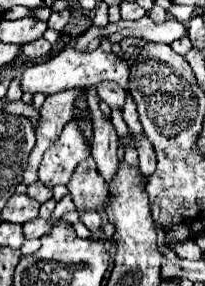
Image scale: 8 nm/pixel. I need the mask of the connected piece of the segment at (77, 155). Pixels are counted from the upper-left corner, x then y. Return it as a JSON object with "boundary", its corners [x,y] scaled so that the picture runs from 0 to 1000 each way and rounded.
{"boundary":[[[327,430],[298,479],[220,528],[190,577],[190,640],[259,661],[268,647],[327,647],[356,591],[424,556],[434,514],[395,472],[376,430]]]}

